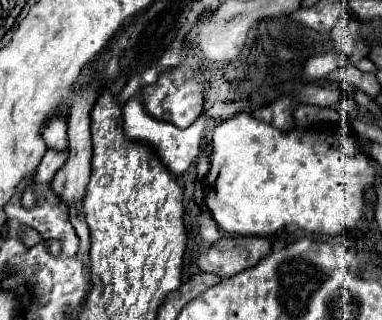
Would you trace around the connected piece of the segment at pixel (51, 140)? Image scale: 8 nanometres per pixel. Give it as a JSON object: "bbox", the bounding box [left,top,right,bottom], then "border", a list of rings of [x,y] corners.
{"bbox":[43,114,67,150],"border":[[[61,114],[57,118],[49,118],[47,128],[43,130],[43,140],[53,150],[67,150],[67,124]]]}

